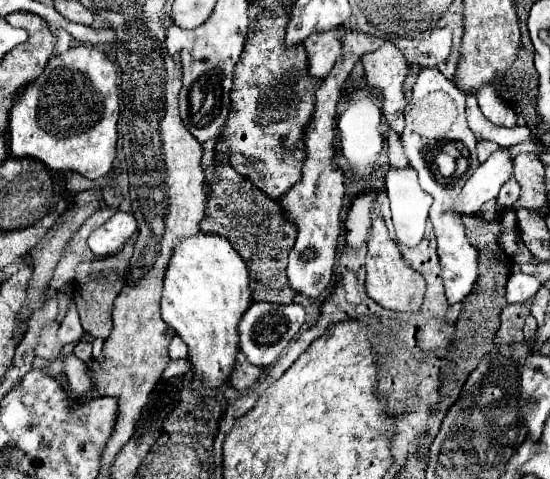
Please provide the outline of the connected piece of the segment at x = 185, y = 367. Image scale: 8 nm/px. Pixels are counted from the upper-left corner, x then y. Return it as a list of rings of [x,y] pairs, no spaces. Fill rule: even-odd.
[[[178,359],[178,361],[170,361],[168,363],[168,367],[166,367],[166,371],[164,371],[162,377],[170,379],[170,377],[176,377],[176,375],[184,375],[188,371],[192,371],[190,359]]]

